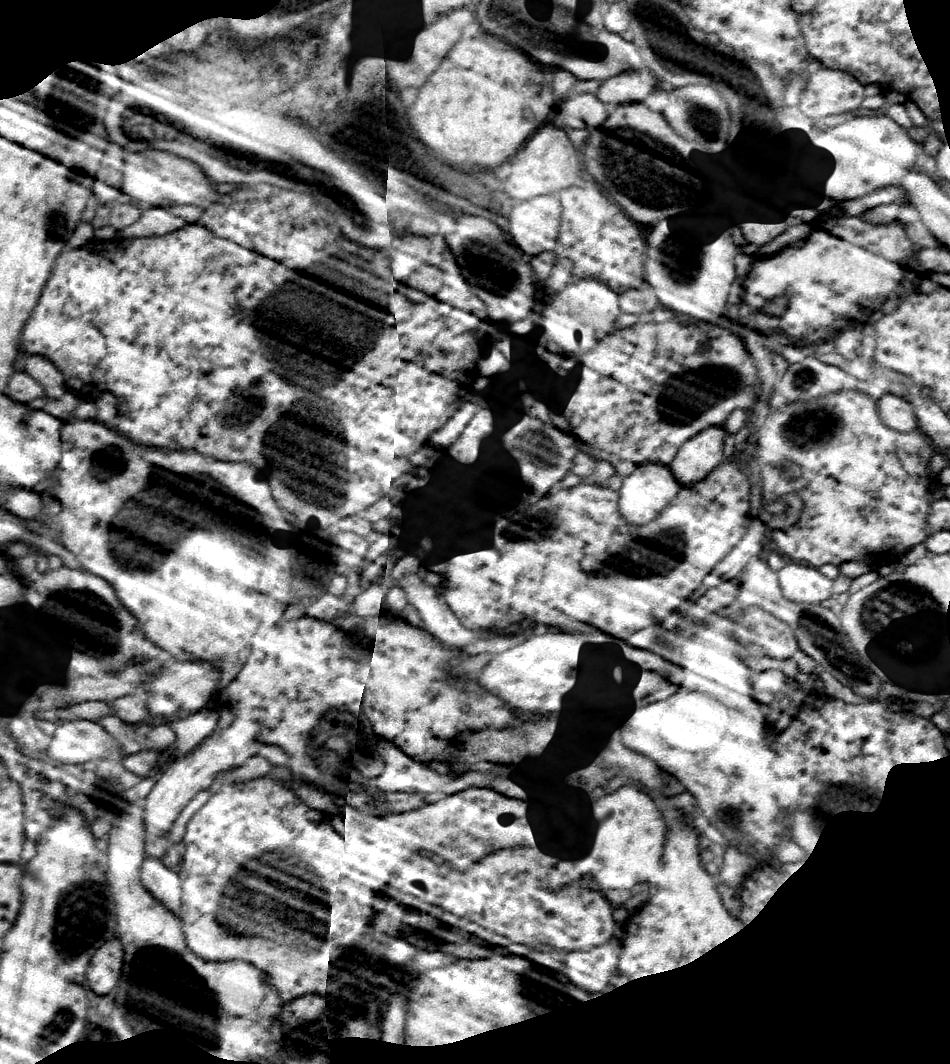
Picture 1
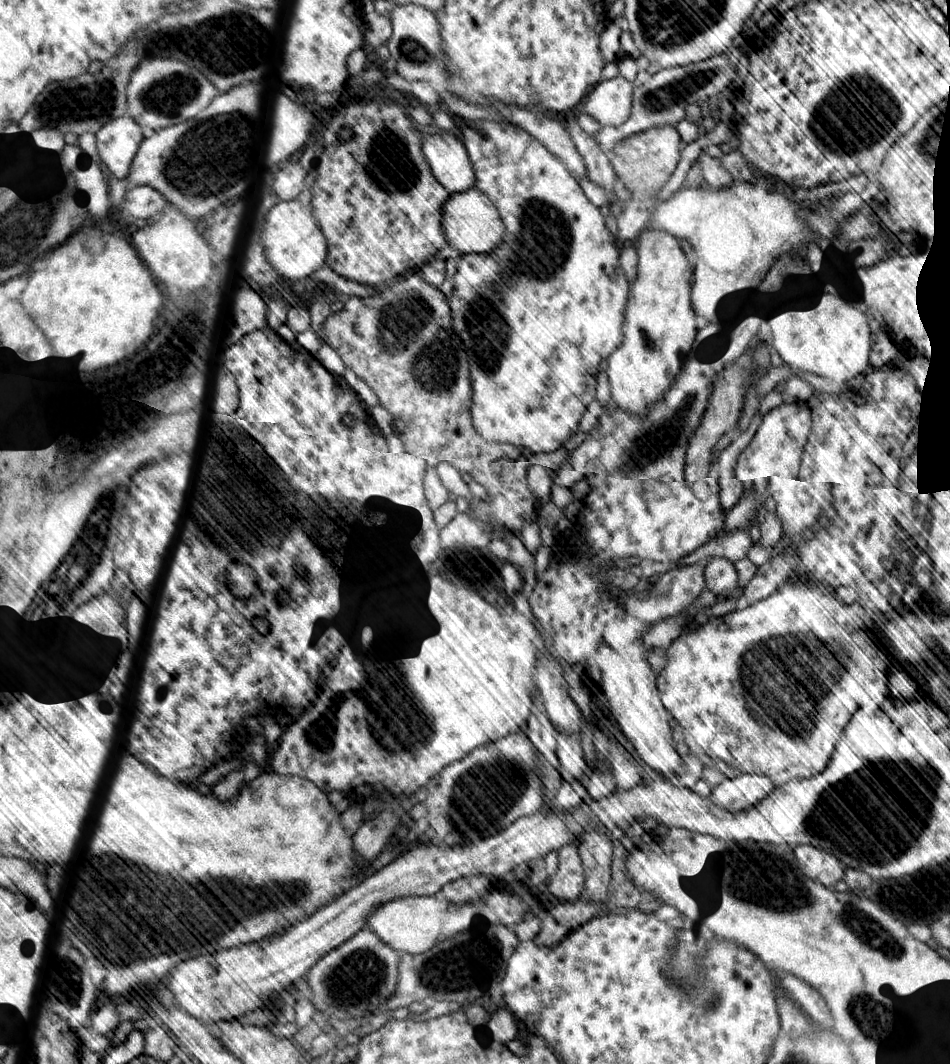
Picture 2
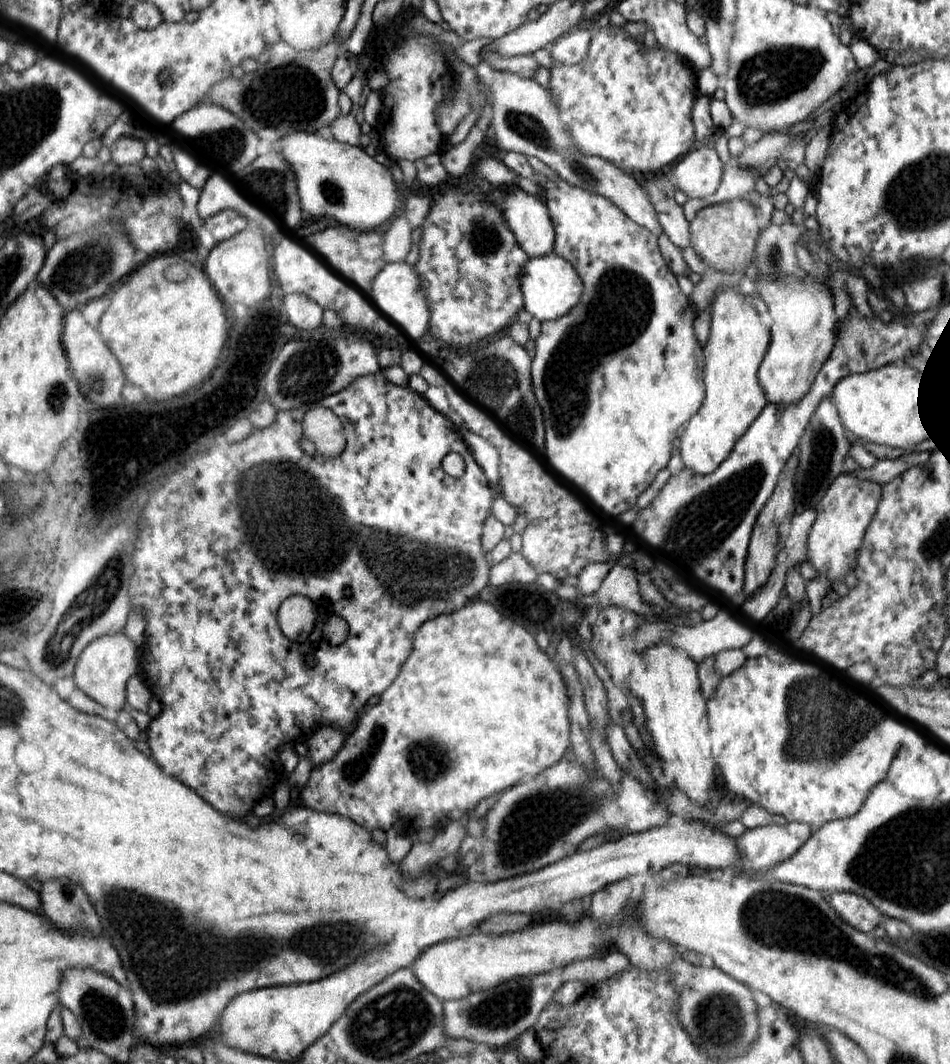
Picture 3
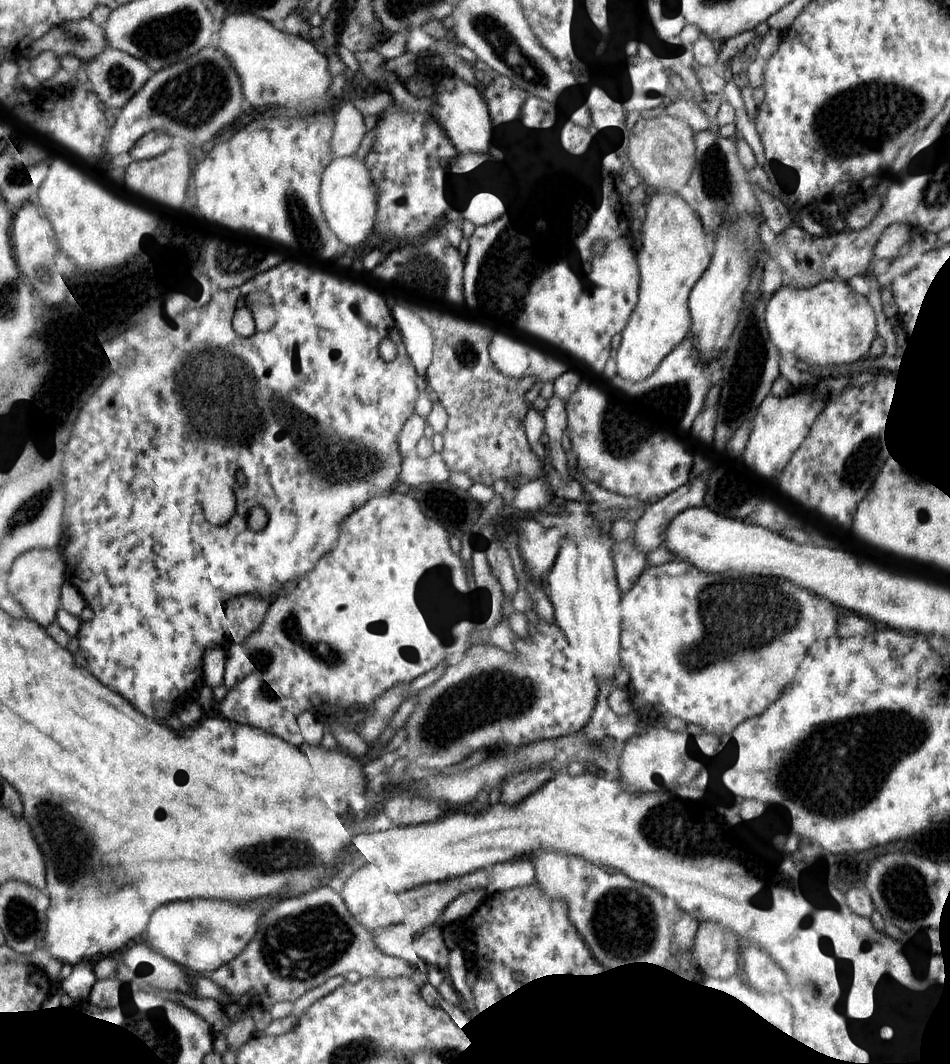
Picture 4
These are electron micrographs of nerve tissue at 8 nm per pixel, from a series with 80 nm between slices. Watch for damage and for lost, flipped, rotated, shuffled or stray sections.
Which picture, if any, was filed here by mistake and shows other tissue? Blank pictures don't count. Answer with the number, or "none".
none

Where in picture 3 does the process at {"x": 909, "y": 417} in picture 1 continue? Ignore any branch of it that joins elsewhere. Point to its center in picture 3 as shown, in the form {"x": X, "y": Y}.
{"x": 570, "y": 49}

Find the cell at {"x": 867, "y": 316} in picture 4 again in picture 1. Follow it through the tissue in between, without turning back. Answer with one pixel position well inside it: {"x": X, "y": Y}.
{"x": 626, "y": 832}

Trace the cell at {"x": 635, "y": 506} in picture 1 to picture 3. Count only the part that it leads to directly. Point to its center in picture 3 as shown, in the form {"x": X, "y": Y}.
{"x": 551, "y": 288}

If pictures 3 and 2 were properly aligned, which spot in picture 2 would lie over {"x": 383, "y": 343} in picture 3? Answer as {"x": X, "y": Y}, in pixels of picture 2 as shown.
{"x": 267, "y": 301}

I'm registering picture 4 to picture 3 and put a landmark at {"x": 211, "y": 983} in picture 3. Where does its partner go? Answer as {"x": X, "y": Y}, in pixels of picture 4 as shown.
{"x": 134, "y": 890}

